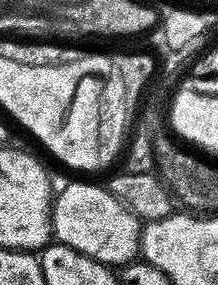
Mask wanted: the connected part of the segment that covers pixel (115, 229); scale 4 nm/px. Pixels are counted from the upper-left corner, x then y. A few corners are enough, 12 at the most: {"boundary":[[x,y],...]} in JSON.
{"boundary":[[96,184],[52,201],[52,236],[109,266],[140,252],[141,221]]}

